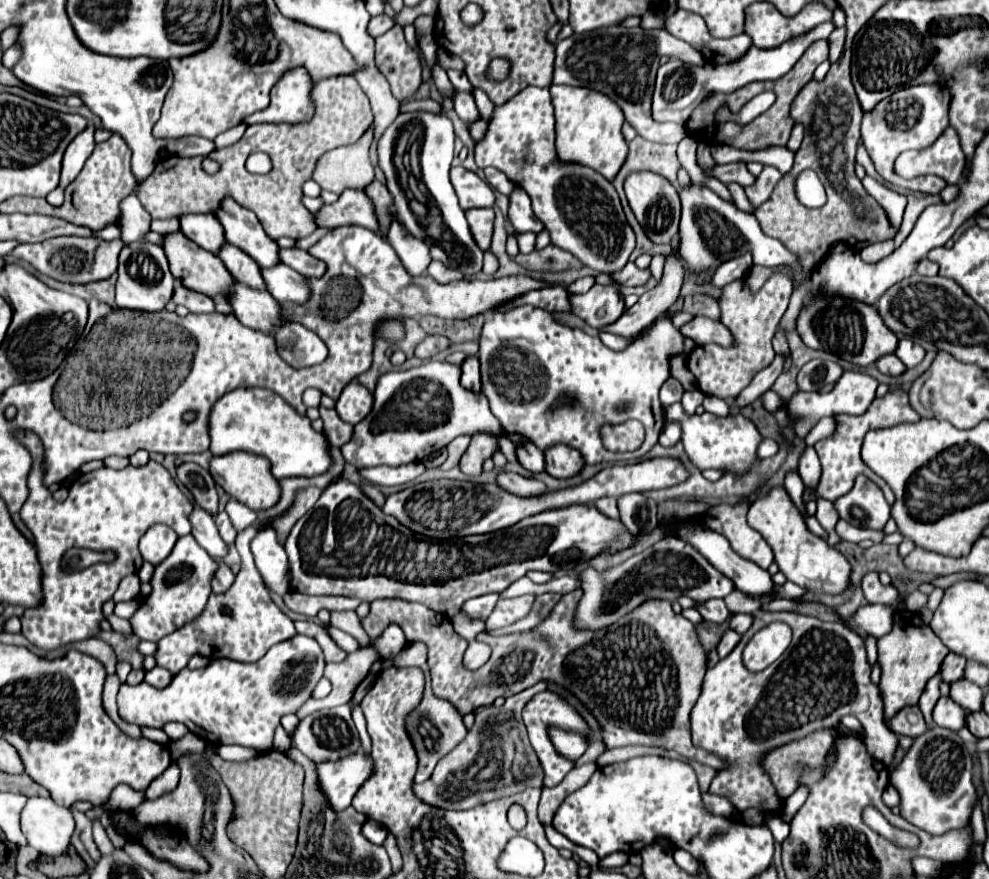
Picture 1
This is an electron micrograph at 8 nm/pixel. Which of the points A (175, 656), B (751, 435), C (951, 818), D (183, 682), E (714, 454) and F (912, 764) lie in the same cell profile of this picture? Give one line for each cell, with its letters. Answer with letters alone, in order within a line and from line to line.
A
B E
C F
D

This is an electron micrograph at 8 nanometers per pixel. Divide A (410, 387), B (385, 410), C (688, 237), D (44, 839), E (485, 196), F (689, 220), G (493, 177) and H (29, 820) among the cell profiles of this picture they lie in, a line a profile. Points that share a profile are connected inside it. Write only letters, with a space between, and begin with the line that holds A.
A B
C F
D H
E
G

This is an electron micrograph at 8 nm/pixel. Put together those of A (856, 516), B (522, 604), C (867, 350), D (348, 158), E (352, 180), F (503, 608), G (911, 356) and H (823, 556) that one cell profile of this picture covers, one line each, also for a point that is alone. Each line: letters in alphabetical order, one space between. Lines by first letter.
A
B F
C
D E
G
H

